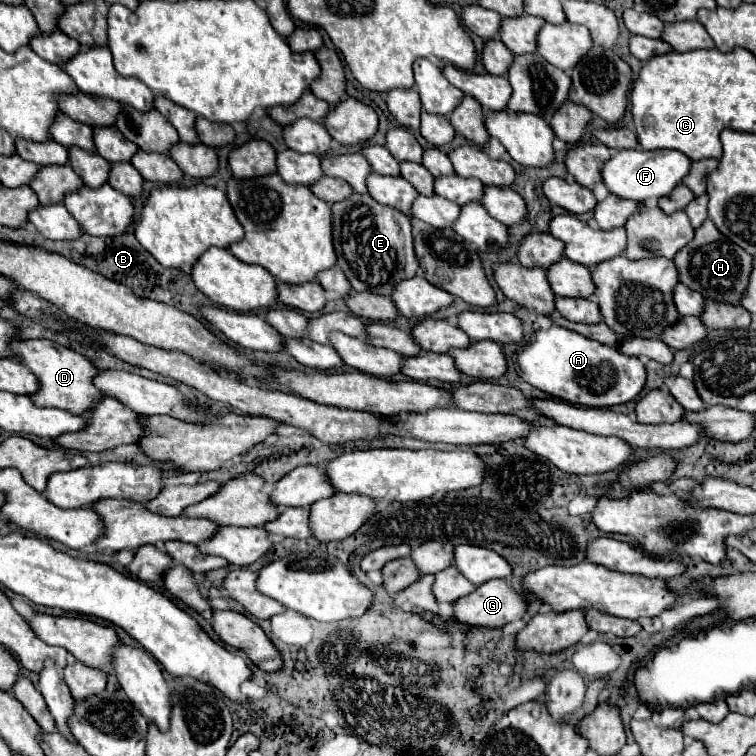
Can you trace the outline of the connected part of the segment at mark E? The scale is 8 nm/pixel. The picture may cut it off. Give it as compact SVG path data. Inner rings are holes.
M369 193L349 197L345 201L337 201L331 205L333 209L333 245L337 249L337 265L343 269L347 279L351 281L357 293L375 293L391 297L395 285L405 281L407 277L415 277L419 269L419 261L413 249L413 235L411 235L411 221L393 207L379 205Z

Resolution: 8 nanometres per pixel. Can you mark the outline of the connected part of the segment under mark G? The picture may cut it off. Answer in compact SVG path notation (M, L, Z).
M491 579L477 587L471 595L453 603L453 617L459 623L475 627L503 627L517 621L525 613L523 595L515 593L503 579Z

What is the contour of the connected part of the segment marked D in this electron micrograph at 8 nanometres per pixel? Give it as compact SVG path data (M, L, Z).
M47 339L11 341L9 349L13 349L11 351L13 359L25 365L27 369L31 369L39 381L39 389L29 395L35 405L57 407L73 415L85 415L97 403L97 399L103 397L103 393L97 391L91 381L93 375L97 375L97 369L81 353L67 349L55 341L47 341Z

